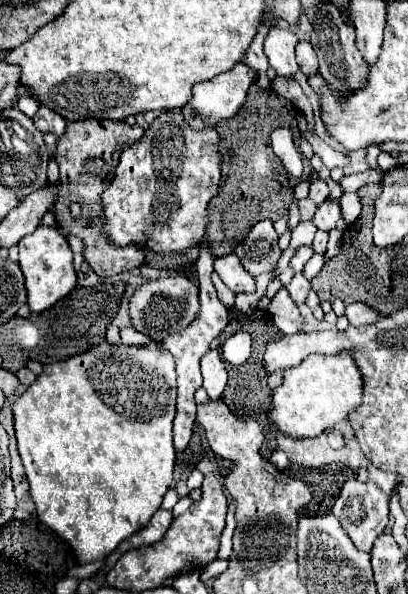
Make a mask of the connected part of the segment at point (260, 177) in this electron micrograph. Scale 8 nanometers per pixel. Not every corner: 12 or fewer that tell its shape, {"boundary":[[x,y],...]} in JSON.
{"boundary":[[252,83],[220,133],[222,181],[208,205],[212,257],[232,253],[292,189],[274,179],[270,133],[300,111]]}

